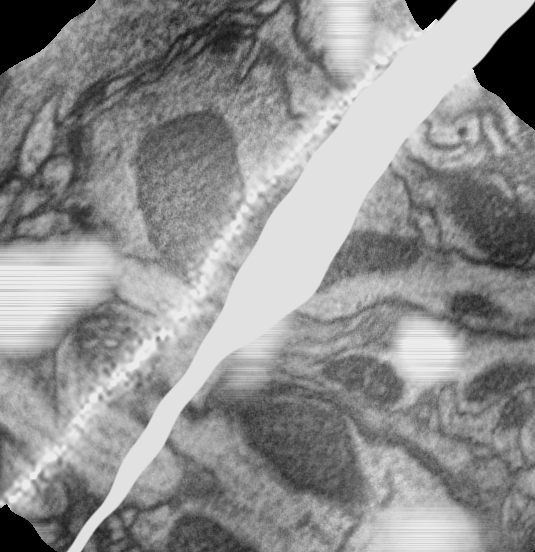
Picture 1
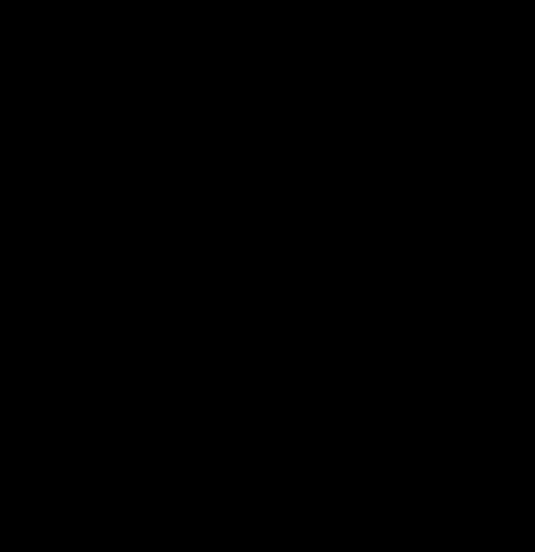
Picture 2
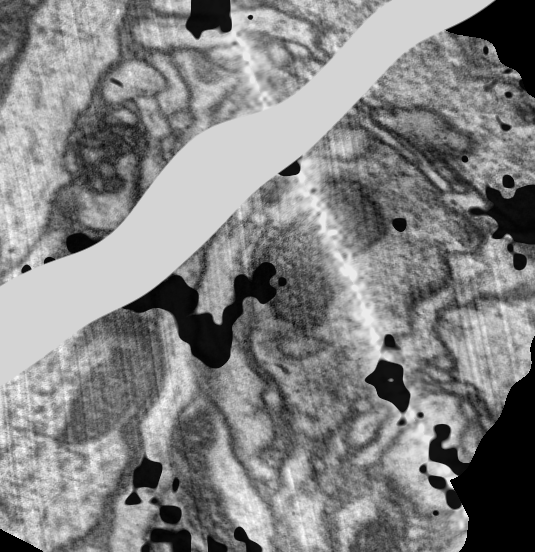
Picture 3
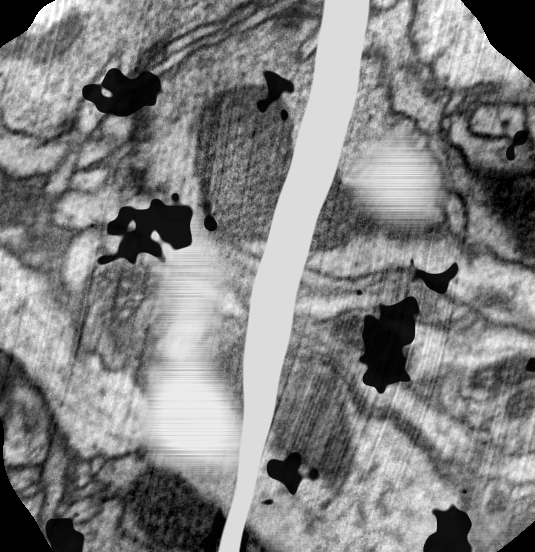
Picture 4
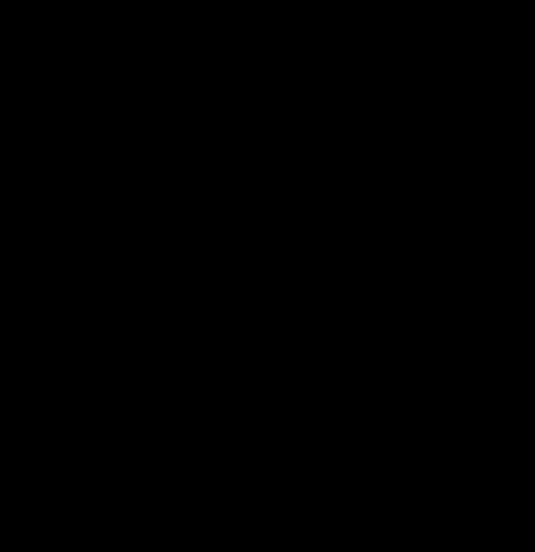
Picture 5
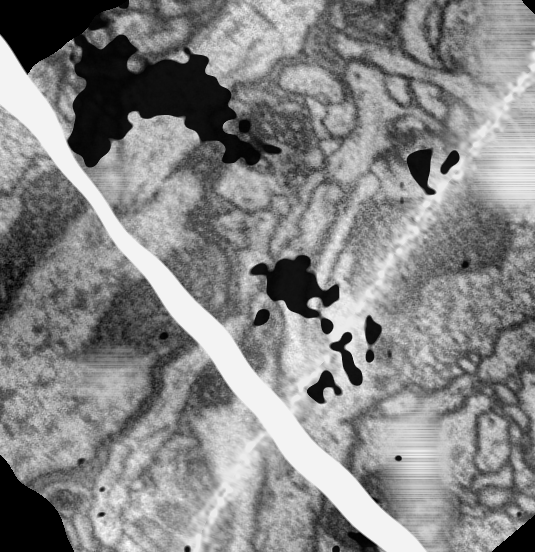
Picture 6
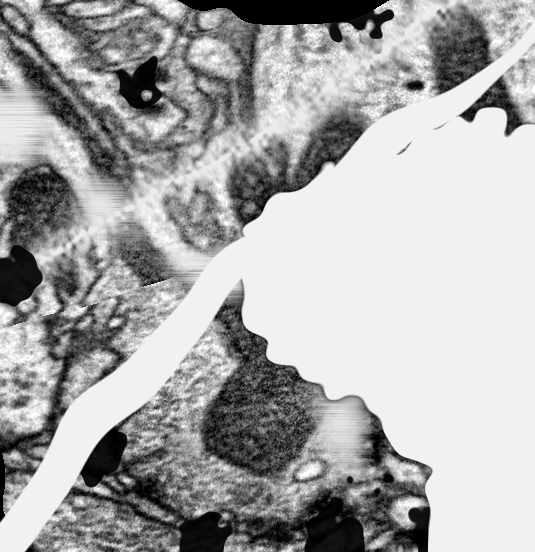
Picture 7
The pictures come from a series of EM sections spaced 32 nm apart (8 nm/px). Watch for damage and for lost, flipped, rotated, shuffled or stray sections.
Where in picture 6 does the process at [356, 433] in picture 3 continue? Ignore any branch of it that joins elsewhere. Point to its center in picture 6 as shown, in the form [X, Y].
[405, 402]

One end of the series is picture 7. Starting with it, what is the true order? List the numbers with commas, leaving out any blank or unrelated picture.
7, 1, 4, 6, 3

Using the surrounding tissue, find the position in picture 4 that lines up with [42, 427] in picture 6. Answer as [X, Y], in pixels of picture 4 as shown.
[414, 525]

